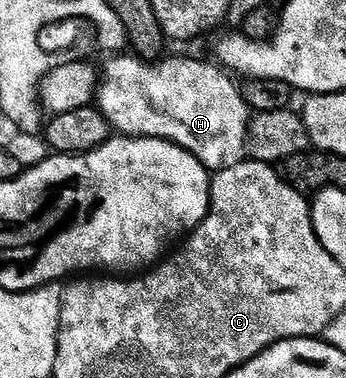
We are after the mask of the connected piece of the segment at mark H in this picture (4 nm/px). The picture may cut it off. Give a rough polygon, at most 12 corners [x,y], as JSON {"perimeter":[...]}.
{"perimeter":[[214,62],[102,68],[123,137],[166,139],[211,173],[248,158],[253,112]]}

